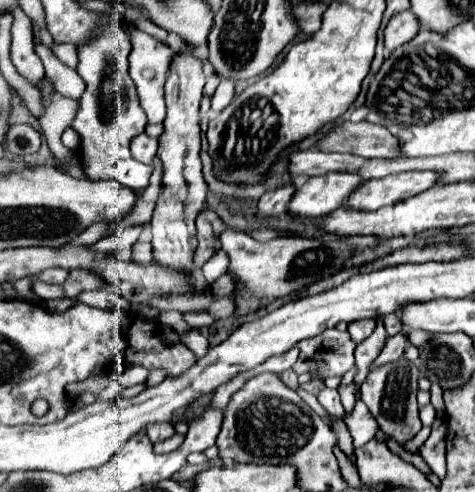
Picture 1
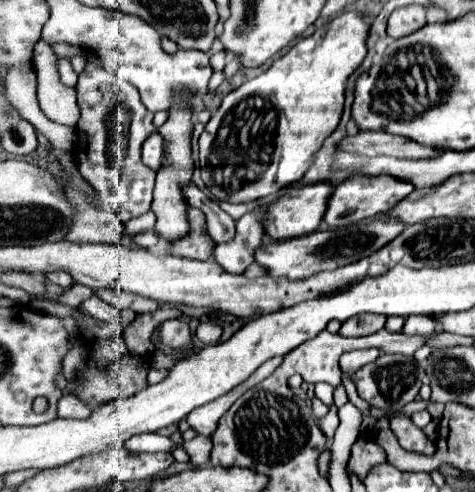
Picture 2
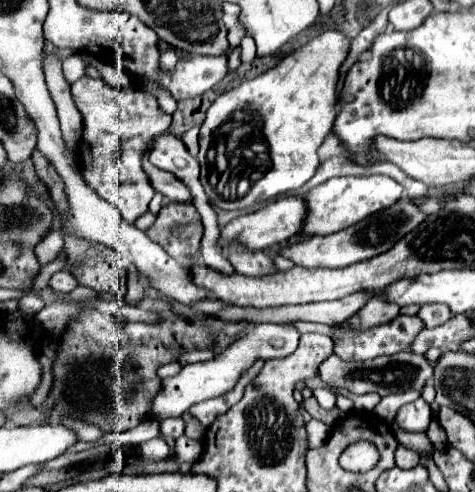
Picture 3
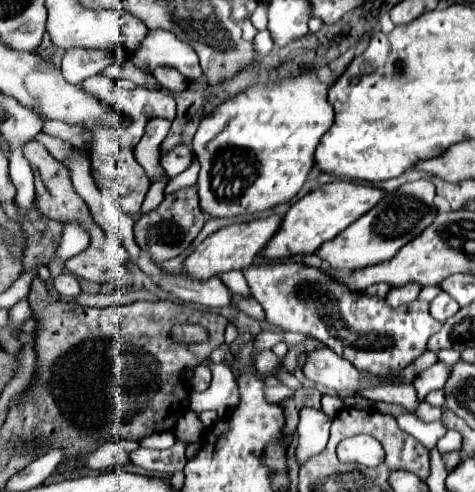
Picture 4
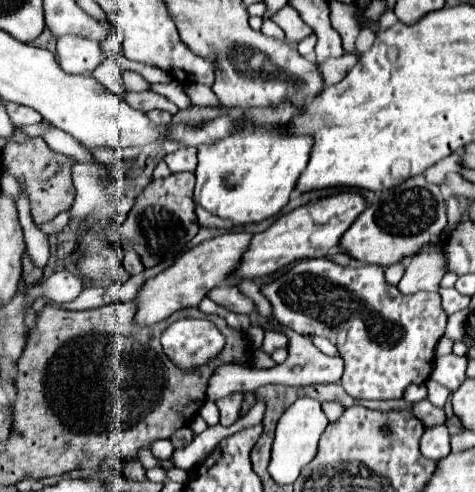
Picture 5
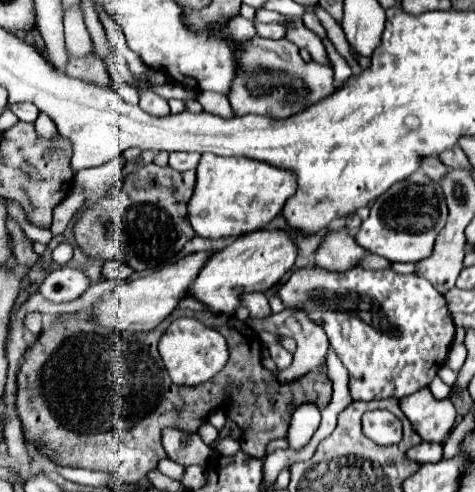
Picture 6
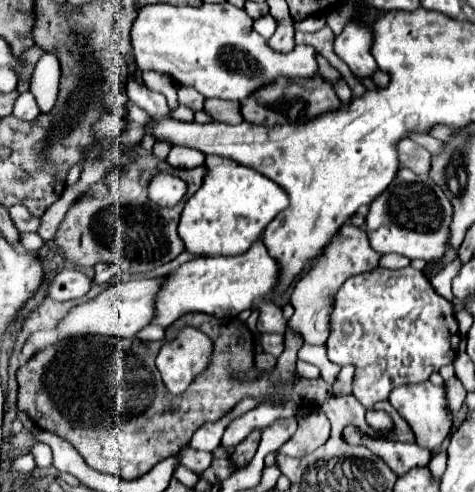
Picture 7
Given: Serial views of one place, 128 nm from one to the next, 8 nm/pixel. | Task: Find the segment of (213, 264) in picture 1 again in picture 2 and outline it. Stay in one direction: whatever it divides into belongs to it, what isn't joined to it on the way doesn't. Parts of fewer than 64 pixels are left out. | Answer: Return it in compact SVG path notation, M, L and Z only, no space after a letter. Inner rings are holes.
M256 208L244 214L236 222L236 240L226 244L216 244L214 260L224 272L242 274L246 266L254 262L254 250L258 248L258 238L264 236L264 212L266 208Z

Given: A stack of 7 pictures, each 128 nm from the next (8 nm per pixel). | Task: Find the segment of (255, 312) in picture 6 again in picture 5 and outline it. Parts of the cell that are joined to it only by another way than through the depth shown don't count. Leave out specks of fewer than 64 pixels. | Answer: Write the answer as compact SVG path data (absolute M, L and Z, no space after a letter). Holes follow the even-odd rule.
M228 284L212 288L212 292L208 292L208 298L212 302L216 302L218 306L224 306L232 312L242 312L242 314L254 312L254 302L250 298L246 298L238 288L232 288Z

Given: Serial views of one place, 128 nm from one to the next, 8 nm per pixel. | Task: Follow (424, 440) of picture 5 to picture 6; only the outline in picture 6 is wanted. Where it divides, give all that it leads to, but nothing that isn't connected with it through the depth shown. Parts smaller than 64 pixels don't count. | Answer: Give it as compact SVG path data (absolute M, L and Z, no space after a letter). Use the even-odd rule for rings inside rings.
M422 442L408 450L408 458L420 464L438 462L442 458L442 442Z

